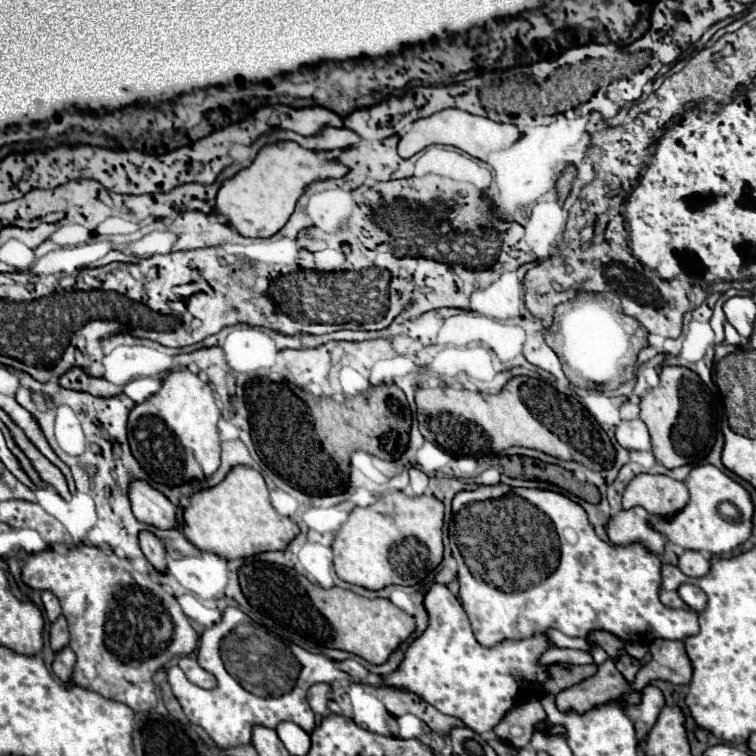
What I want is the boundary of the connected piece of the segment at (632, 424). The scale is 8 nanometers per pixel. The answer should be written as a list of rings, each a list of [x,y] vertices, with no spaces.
[[[641,419],[621,421],[617,425],[615,437],[617,437],[619,445],[625,447],[627,451],[649,451],[651,449],[649,431],[647,431],[647,427],[645,427],[645,423]]]

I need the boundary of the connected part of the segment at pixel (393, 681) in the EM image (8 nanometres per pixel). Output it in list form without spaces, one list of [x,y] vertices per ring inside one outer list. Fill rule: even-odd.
[[[433,585],[427,591],[425,609],[429,613],[427,631],[411,643],[401,667],[383,677],[383,685],[409,689],[441,713],[459,717],[473,731],[489,733],[501,719],[501,713],[523,697],[519,691],[523,681],[547,679],[545,667],[537,663],[539,655],[549,647],[543,635],[533,635],[523,641],[503,641],[493,649],[477,645],[467,613],[445,585]]]

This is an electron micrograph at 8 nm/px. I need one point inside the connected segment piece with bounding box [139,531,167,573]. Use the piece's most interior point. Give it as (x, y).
(151, 546)

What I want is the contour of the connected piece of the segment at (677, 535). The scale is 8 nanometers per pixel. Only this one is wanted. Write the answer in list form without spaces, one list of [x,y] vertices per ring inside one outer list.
[[[699,465],[691,469],[687,477],[687,489],[691,493],[691,499],[681,513],[667,521],[653,517],[657,531],[661,531],[673,545],[679,545],[681,549],[723,555],[731,553],[751,537],[755,505],[751,501],[751,493],[743,485],[739,485],[713,465]]]

